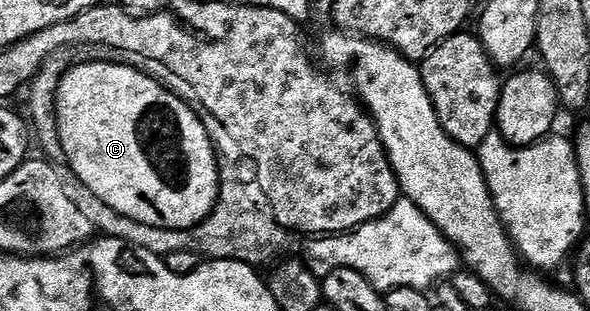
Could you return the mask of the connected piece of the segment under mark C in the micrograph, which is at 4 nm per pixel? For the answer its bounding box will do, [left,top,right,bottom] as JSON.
[54,58,218,232]

